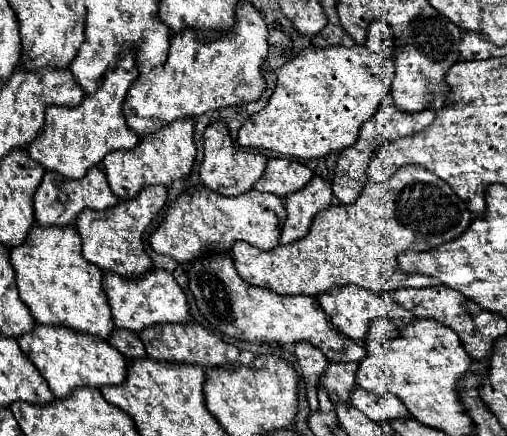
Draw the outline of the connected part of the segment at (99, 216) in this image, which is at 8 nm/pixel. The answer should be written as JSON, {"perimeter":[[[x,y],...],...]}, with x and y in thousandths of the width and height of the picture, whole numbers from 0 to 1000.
{"perimeter":[[[292,424],[260,461],[241,461],[213,484],[166,484],[150,502],[150,525],[162,544],[166,594],[193,608],[201,622],[233,626],[237,635],[276,635],[300,617],[300,594],[284,576],[280,539],[288,521],[304,507],[316,479],[327,470],[327,433],[320,424]]]}

